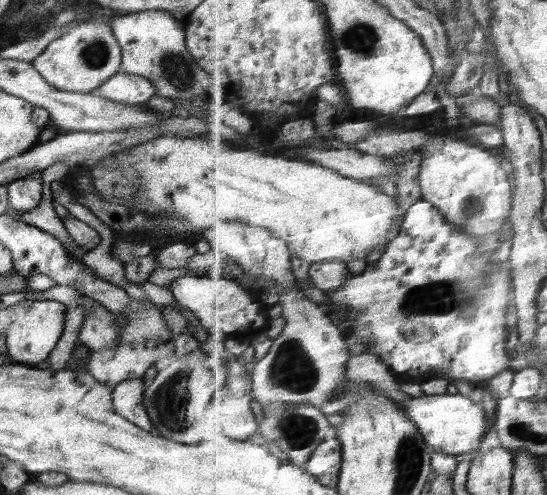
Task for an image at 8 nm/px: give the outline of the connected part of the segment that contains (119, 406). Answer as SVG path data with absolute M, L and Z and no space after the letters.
M138 378L117 383L112 388L111 404L116 415L121 415L144 431L155 432L144 407L143 391L145 388L143 380Z

